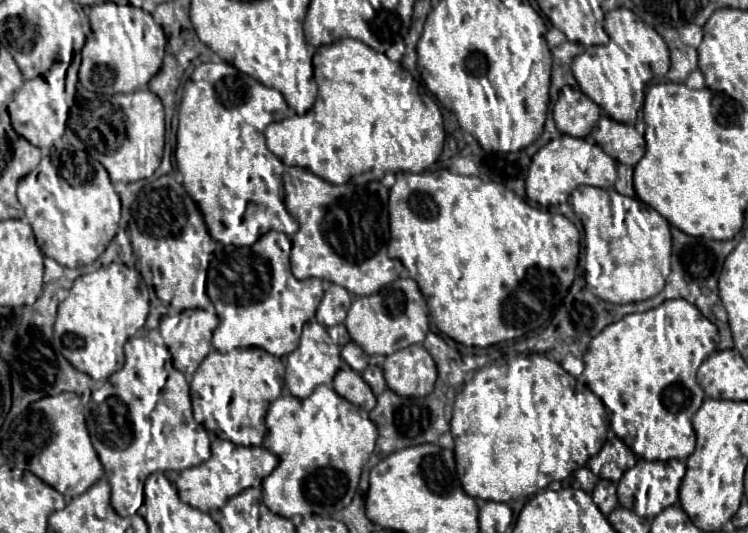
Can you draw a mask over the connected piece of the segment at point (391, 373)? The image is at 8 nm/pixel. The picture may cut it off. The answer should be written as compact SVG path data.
M414 344L386 356L384 378L388 388L398 396L422 398L434 390L436 366L424 346Z

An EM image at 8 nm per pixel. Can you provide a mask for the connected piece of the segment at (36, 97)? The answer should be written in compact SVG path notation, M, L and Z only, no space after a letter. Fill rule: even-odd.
M34 78L34 80L26 80L24 86L14 94L14 100L8 106L10 118L12 118L12 128L16 130L16 134L24 136L30 144L42 148L42 150L50 150L54 147L56 140L60 140L64 136L66 130L66 120L68 120L68 106L66 102L62 102L62 118L58 118L58 112L52 108L52 100L48 96L48 82L46 78Z

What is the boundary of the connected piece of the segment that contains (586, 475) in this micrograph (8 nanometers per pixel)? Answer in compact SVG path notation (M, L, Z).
M584 466L584 468L578 468L578 470L574 472L574 484L576 484L580 490L588 492L588 494L594 490L596 482L598 482L598 476L592 474L590 468L586 468L586 466Z

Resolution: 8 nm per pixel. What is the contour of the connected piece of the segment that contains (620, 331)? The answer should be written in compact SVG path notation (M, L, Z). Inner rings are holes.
M666 300L642 314L628 314L606 326L584 354L584 372L578 380L586 384L610 412L610 427L632 452L644 460L686 460L696 446L692 416L704 402L704 390L696 382L698 366L716 350L718 328L686 300Z

